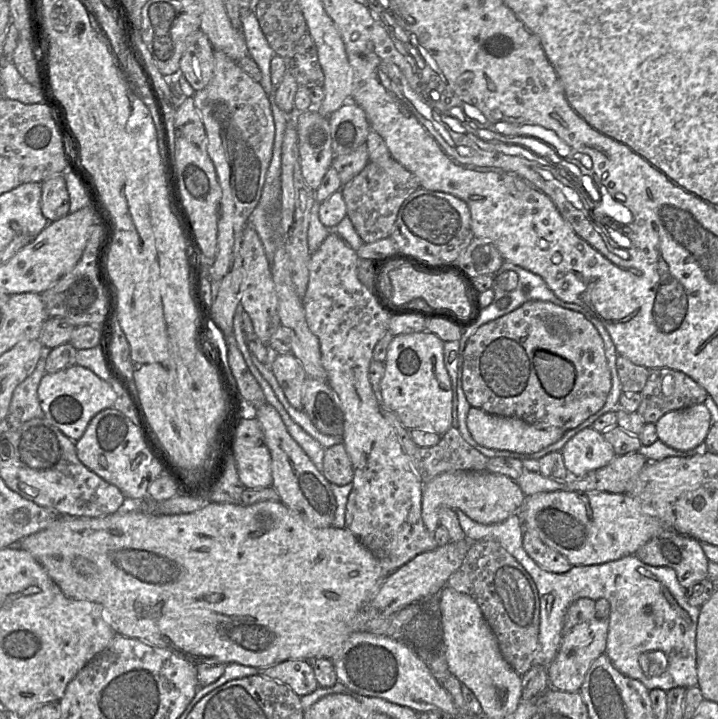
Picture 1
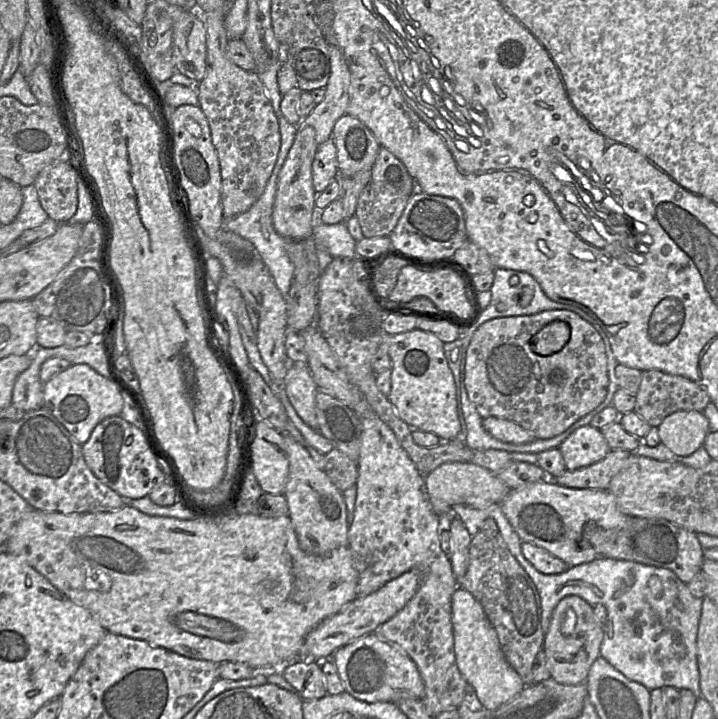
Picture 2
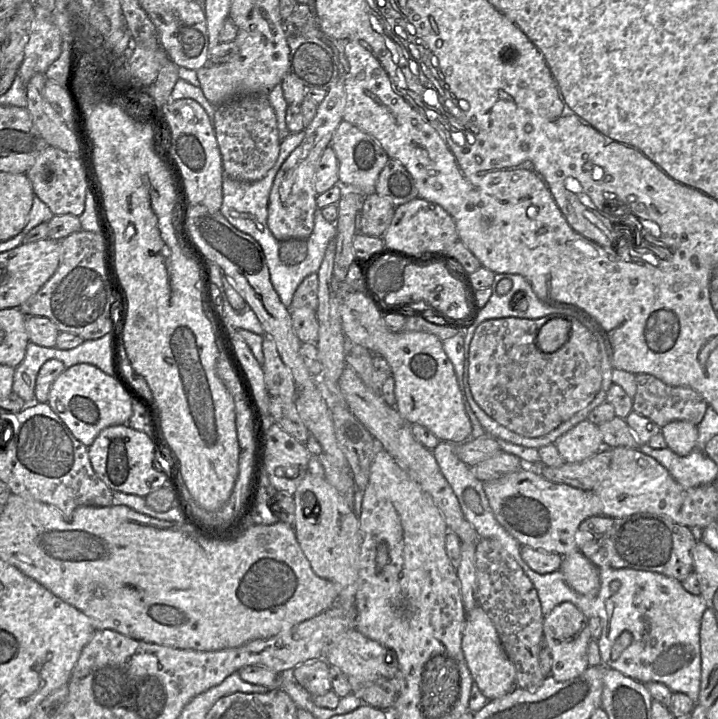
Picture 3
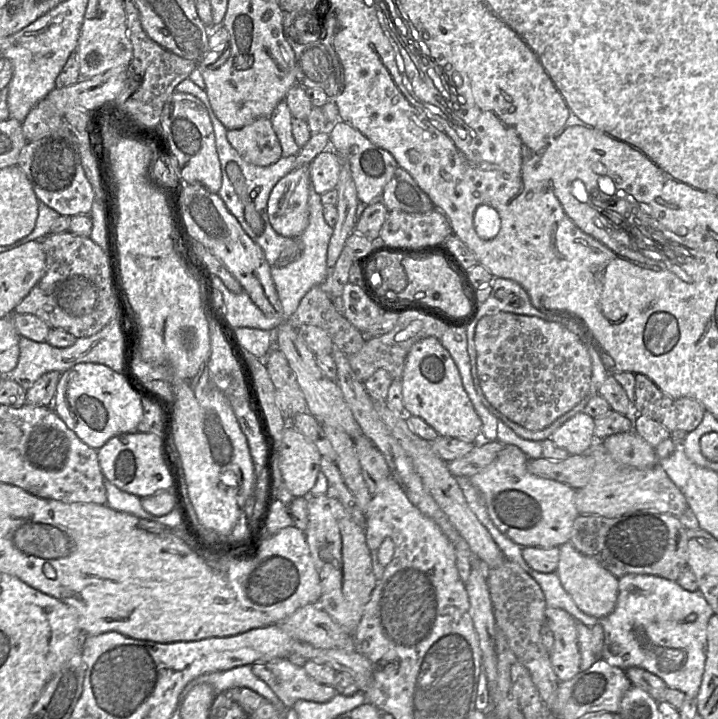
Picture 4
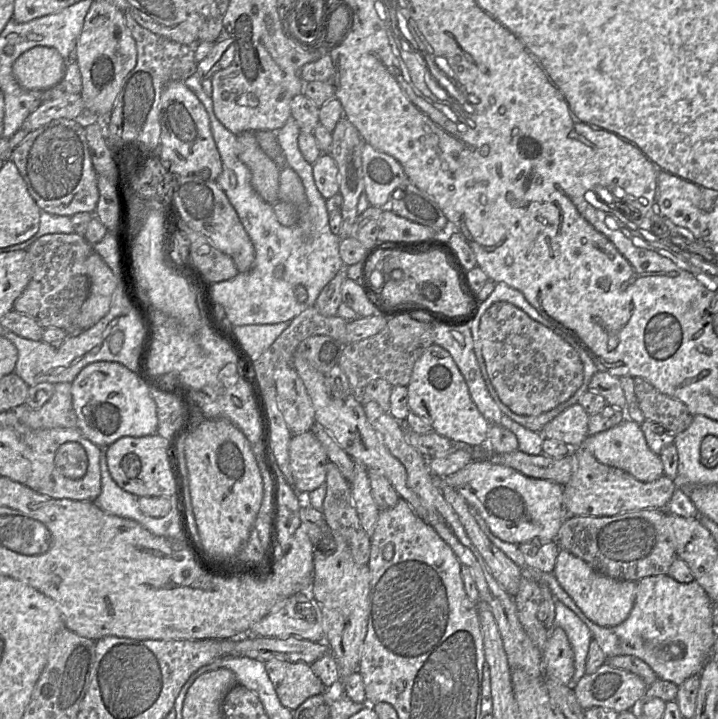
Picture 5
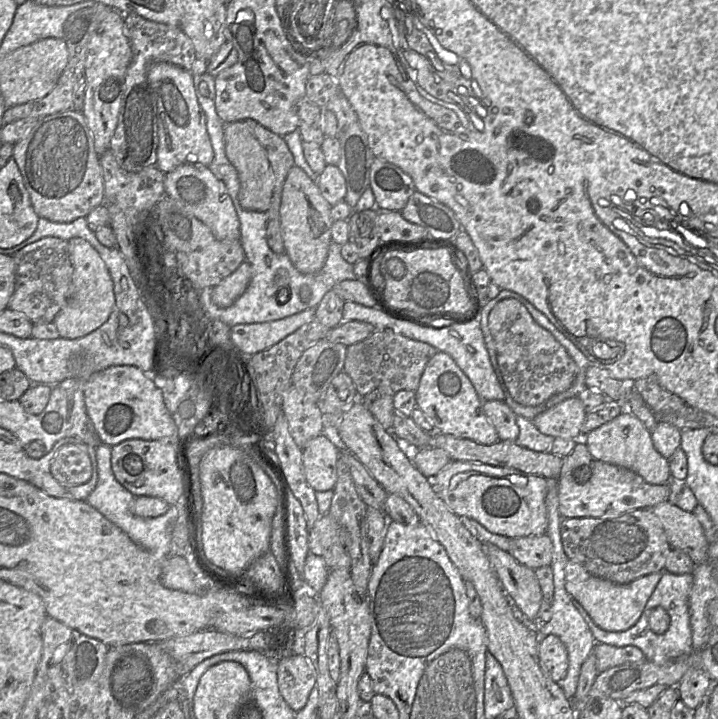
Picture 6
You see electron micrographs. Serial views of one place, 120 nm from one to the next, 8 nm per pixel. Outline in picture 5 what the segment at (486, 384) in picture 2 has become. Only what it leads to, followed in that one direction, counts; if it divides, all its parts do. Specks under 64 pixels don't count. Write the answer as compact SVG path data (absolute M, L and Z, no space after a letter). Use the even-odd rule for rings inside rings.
M495 302L484 312L479 337L489 379L501 402L515 414L537 416L550 411L572 397L583 383L583 363L577 351L559 335L511 303Z

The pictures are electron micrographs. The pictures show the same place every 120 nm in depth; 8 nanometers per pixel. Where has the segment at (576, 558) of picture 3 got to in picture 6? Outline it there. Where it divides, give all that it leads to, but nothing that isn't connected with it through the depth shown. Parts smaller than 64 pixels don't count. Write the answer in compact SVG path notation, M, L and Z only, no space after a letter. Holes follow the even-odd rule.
M569 559L565 566L565 589L599 628L620 632L629 629L638 621L662 573L648 574L629 584L615 584L591 575L580 564Z

